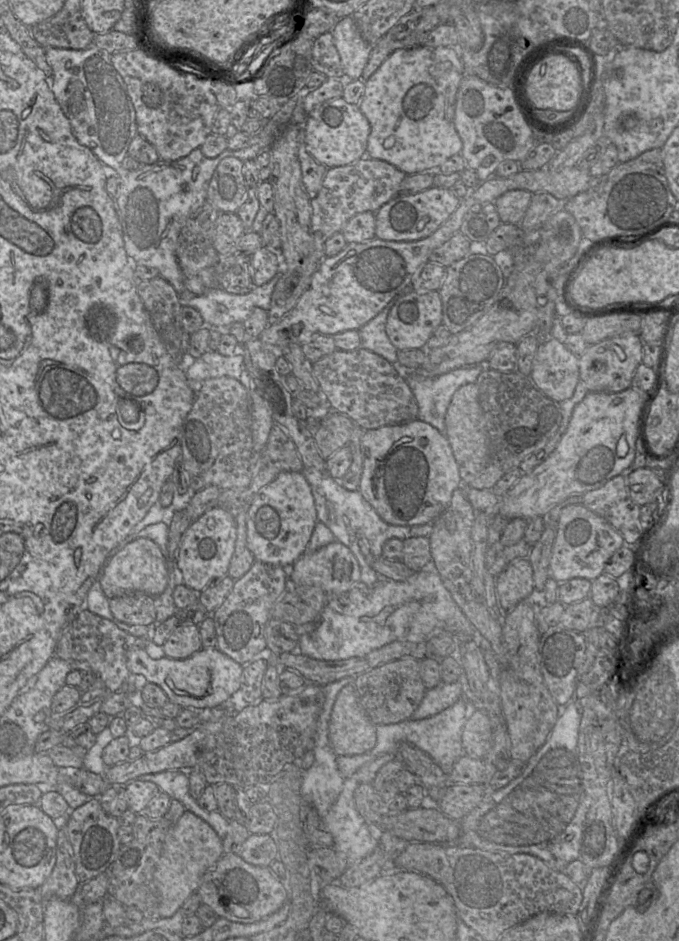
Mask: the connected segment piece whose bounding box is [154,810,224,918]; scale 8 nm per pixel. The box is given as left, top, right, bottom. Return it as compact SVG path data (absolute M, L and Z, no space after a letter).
M186 810L166 833L154 871L160 918L169 918L181 909L187 898L198 890L205 873L216 865L223 854L222 839L216 831L202 818Z

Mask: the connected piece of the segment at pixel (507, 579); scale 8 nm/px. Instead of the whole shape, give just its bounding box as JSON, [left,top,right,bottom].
[496,558,539,612]

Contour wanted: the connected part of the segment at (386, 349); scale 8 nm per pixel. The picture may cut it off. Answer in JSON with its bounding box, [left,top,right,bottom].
[359,299,399,364]

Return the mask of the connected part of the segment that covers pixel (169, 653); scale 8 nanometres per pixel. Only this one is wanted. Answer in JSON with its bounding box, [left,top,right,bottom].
[162,624,202,659]

